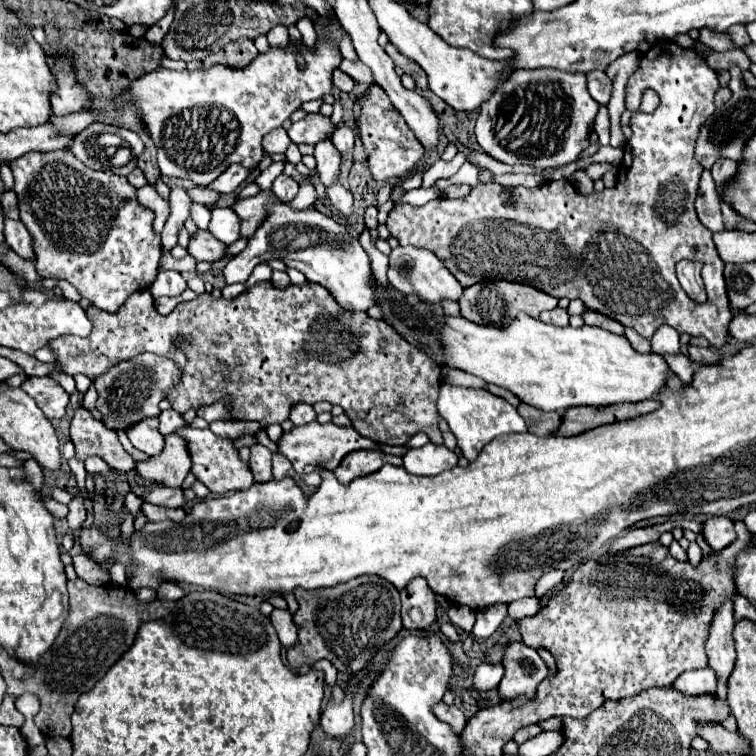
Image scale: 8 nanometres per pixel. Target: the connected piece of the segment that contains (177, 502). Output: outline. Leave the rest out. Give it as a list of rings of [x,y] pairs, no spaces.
[[[156,487],[154,491],[150,491],[146,495],[146,501],[154,503],[154,505],[162,505],[162,507],[172,507],[172,509],[176,509],[176,507],[186,509],[186,505],[188,505],[182,489],[168,489],[168,487]]]

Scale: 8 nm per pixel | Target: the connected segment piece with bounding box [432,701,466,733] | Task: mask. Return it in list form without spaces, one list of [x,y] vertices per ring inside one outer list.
[[[440,701],[440,703],[436,703],[436,707],[432,707],[432,713],[440,721],[446,721],[448,725],[452,725],[452,729],[456,729],[456,733],[462,733],[466,727],[466,717],[456,705],[446,705]]]

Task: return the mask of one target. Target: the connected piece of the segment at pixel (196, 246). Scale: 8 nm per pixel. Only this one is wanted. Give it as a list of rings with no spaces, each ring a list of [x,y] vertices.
[[[198,229],[194,235],[190,235],[190,243],[188,243],[188,253],[196,259],[196,261],[218,261],[224,255],[226,245],[220,243],[218,239],[214,239],[208,231]]]

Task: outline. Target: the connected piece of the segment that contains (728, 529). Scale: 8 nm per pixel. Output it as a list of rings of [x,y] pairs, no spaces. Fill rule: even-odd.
[[[712,517],[704,523],[704,537],[708,545],[718,553],[736,541],[734,523],[728,517]]]

